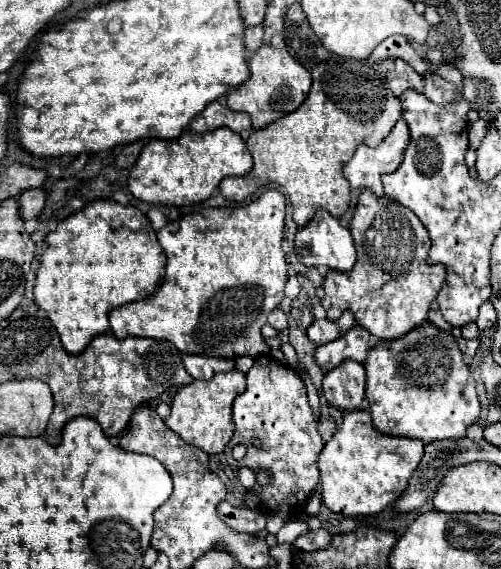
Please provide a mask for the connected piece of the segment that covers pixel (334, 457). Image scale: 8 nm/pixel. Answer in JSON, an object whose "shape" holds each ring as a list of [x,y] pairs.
{"shape":[[[350,410],[330,442],[318,456],[322,502],[344,516],[378,514],[394,504],[406,490],[412,472],[418,468],[424,442],[416,438],[396,438],[374,428],[368,410]]]}

